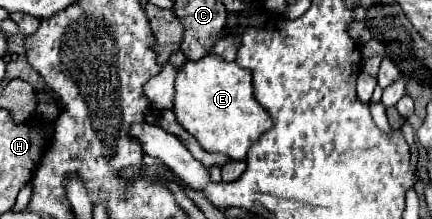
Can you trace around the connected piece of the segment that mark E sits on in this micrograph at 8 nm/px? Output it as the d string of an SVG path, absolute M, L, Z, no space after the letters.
M211 53L199 61L187 61L175 79L177 121L199 141L205 151L223 153L233 161L245 161L251 145L271 129L271 115L253 97L251 73L237 63L227 63Z

